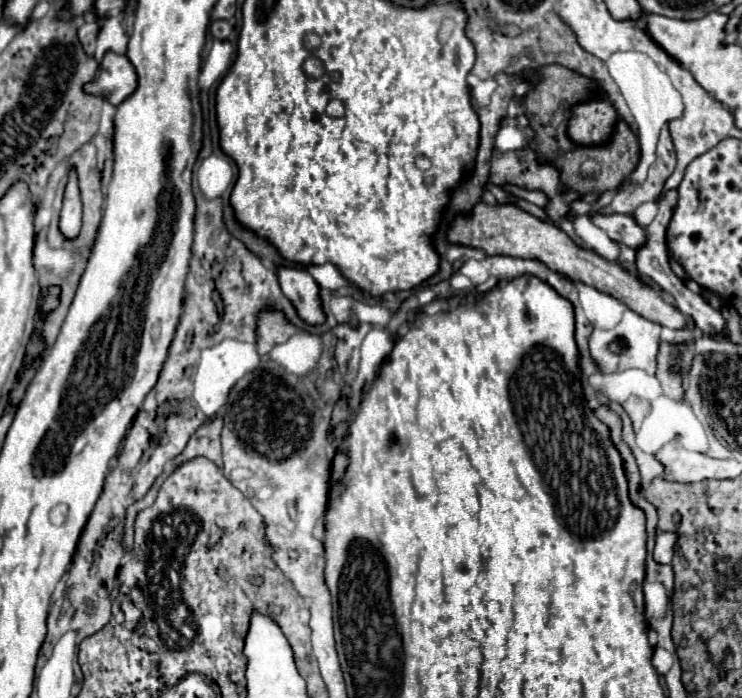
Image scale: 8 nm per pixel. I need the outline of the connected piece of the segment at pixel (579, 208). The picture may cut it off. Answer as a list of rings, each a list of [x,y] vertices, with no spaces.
[[[576,199],[576,201],[572,201],[570,203],[570,209],[568,209],[568,219],[574,219],[576,215],[582,215],[582,213],[590,213],[590,209],[592,209],[592,205],[590,203],[586,203],[584,199]]]

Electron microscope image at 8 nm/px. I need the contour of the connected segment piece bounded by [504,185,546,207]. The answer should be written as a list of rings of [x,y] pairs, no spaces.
[[[506,185],[504,189],[510,191],[516,197],[522,197],[522,199],[538,205],[538,207],[544,207],[546,205],[546,195],[542,195],[540,191],[526,191],[526,189],[520,189],[520,187],[514,187],[514,185]]]

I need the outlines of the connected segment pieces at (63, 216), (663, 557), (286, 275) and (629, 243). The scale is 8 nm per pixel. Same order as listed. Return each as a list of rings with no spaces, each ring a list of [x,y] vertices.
[[[70,169],[68,183],[64,189],[64,201],[62,201],[58,227],[66,239],[76,239],[80,233],[80,225],[82,225],[82,201],[80,201],[78,177],[76,177],[76,171]]]
[[[658,533],[654,547],[654,561],[668,565],[674,555],[674,543],[676,543],[676,533]]]
[[[280,267],[278,281],[284,295],[292,301],[298,317],[308,325],[322,325],[326,321],[326,313],[322,309],[320,287],[300,267]]]
[[[594,213],[594,215],[590,215],[590,219],[596,227],[604,229],[610,239],[614,239],[614,241],[626,245],[626,247],[638,249],[638,247],[644,247],[644,243],[646,243],[646,231],[630,215],[600,215],[600,213]]]

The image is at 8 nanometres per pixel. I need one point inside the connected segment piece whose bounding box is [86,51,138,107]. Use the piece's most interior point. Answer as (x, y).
(118, 82)

